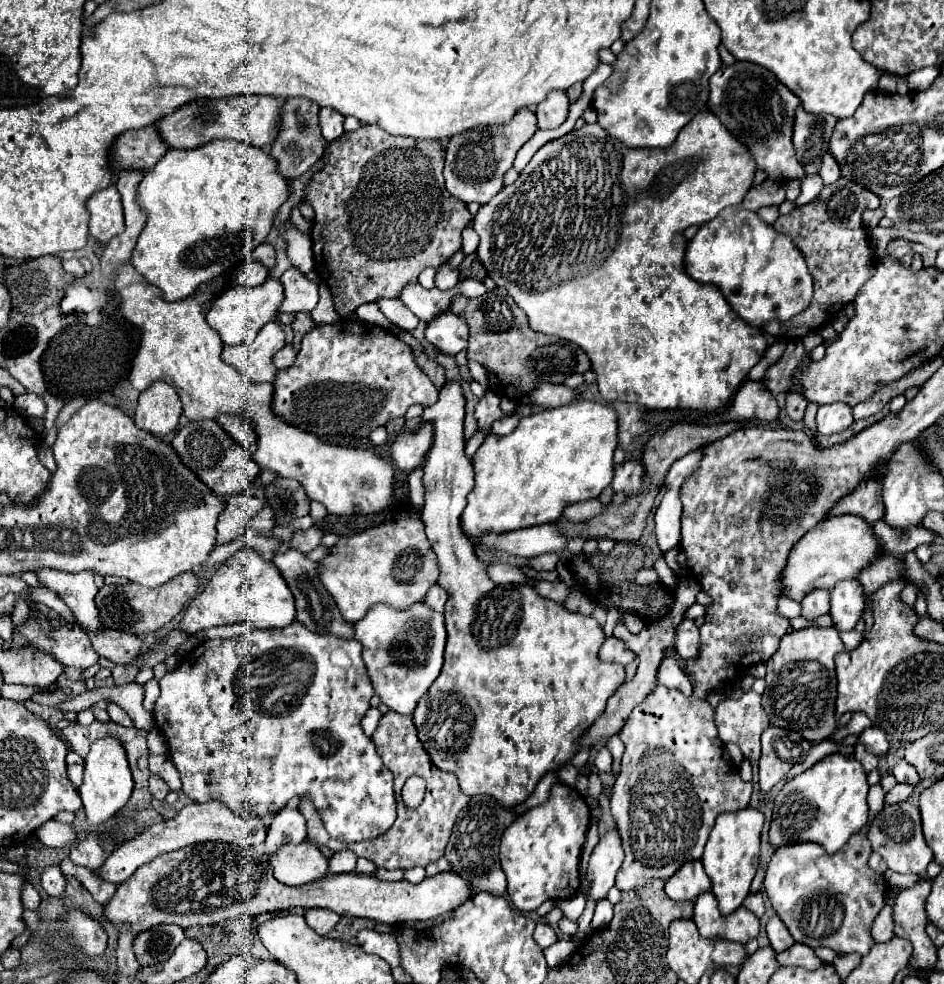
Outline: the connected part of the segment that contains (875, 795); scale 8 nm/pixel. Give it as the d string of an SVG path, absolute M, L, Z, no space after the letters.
M880 785L870 787L868 805L870 805L870 817L878 817L882 813L882 809L884 809L884 791L880 789Z

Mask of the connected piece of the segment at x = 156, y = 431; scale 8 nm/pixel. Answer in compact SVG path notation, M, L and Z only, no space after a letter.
M154 381L140 393L136 407L136 425L148 433L162 437L178 427L182 413L182 401L172 385L166 381Z

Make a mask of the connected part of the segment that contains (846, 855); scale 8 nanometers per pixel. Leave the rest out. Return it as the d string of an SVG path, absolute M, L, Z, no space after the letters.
M862 831L854 833L848 839L848 843L844 845L844 849L840 849L840 853L834 853L834 855L824 853L824 849L820 849L820 845L816 845L816 843L796 843L796 845L778 847L774 851L774 855L768 863L768 869L766 869L764 889L768 893L772 907L776 909L776 913L788 927L794 941L804 943L812 949L830 947L838 955L854 953L854 951L860 955L866 955L870 951L870 947L874 945L874 939L870 935L872 923L886 903L886 889L888 889L884 875L874 873L870 869L870 865L868 865L870 853L872 853L872 845L870 845L866 833L862 833Z

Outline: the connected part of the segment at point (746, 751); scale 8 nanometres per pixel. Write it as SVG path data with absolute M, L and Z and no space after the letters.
M752 689L740 699L722 701L716 711L718 737L724 743L736 743L746 759L760 757L760 735L770 725L766 711L760 705L760 695Z

